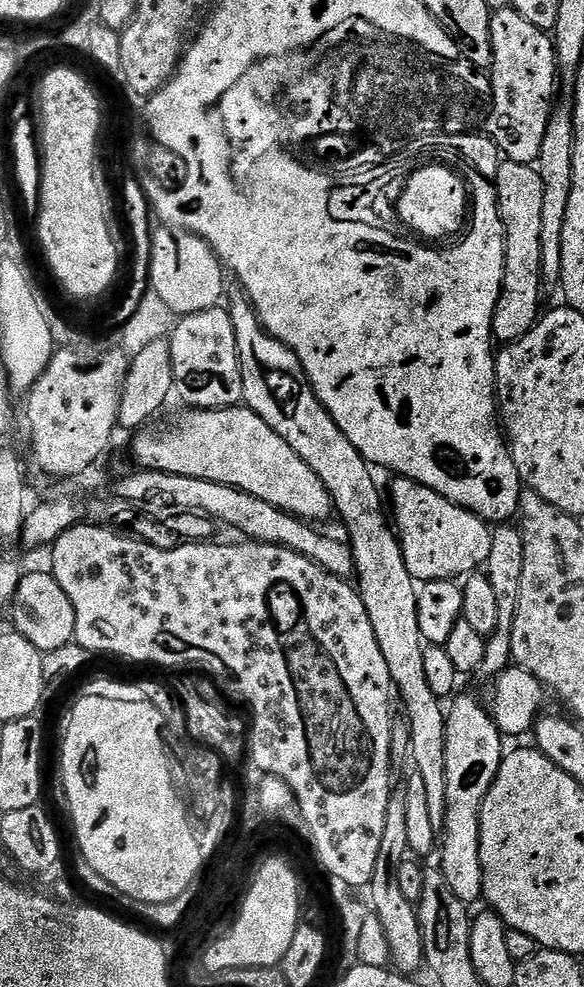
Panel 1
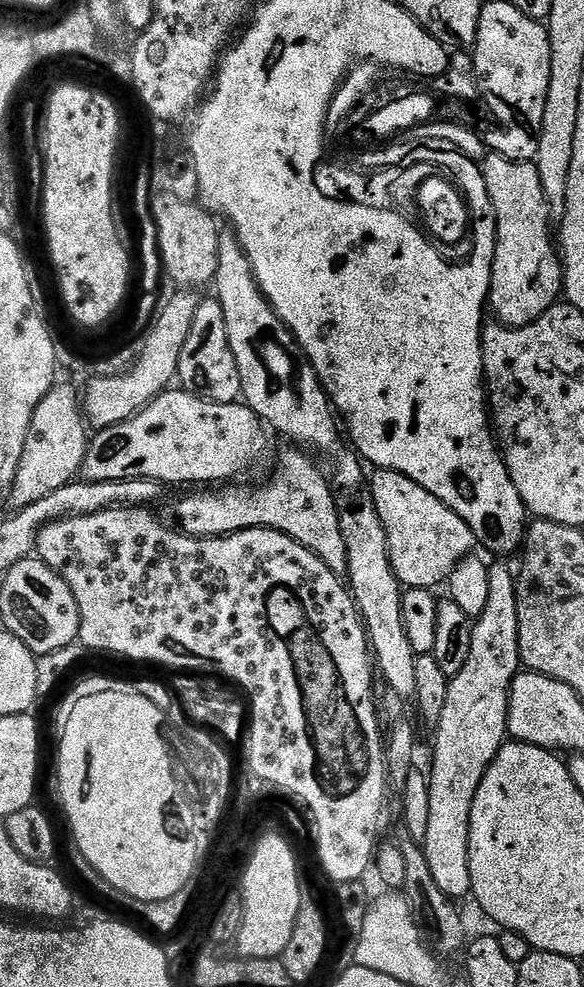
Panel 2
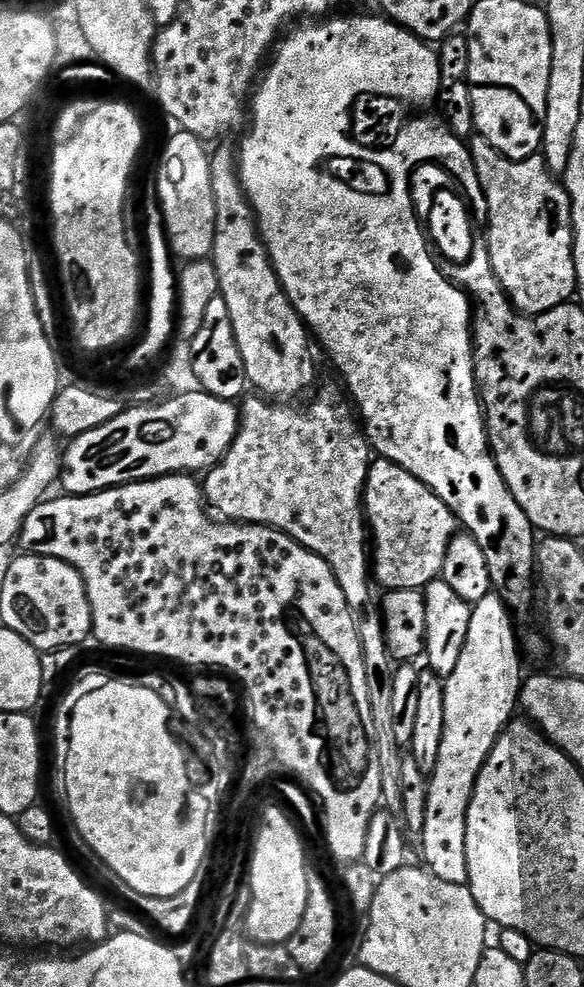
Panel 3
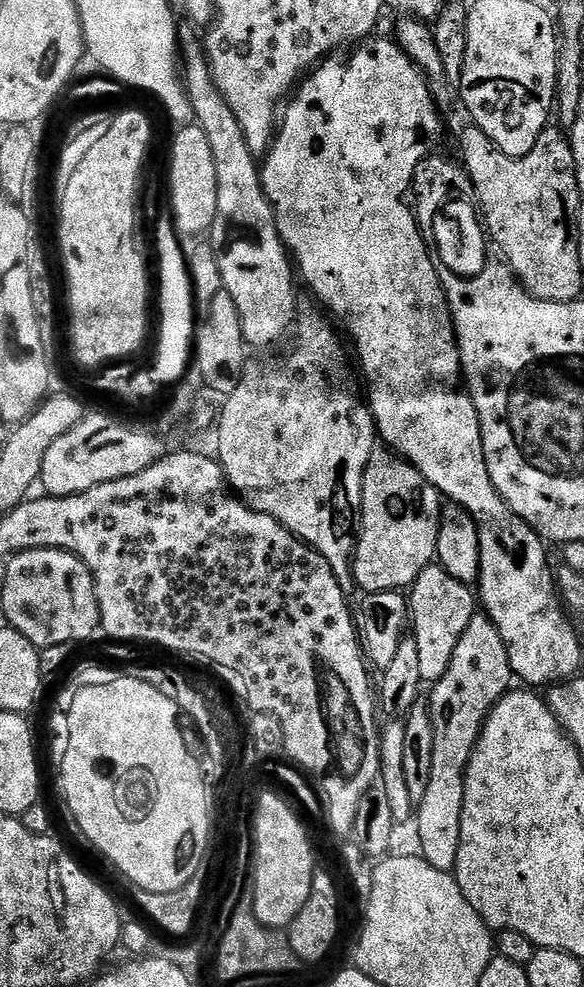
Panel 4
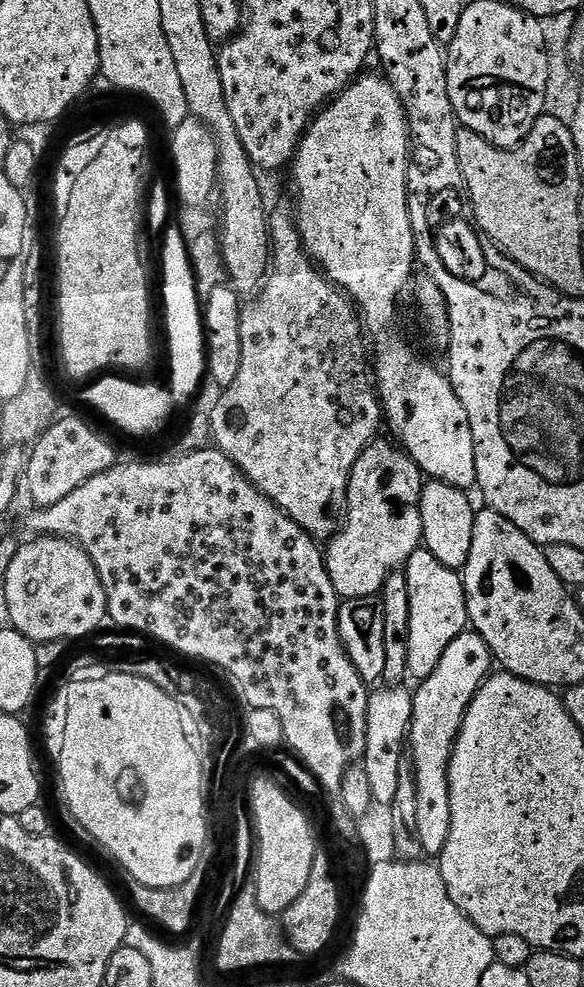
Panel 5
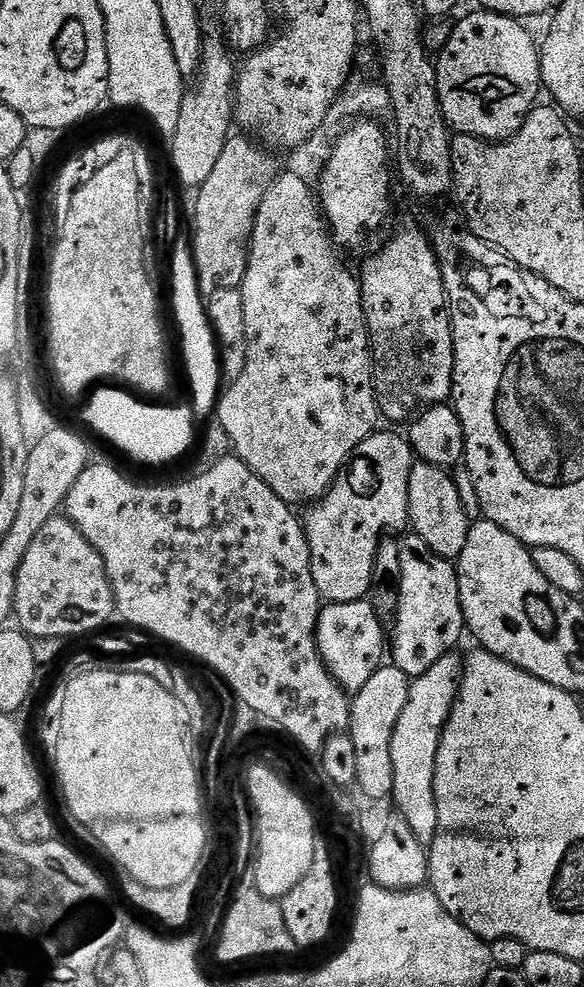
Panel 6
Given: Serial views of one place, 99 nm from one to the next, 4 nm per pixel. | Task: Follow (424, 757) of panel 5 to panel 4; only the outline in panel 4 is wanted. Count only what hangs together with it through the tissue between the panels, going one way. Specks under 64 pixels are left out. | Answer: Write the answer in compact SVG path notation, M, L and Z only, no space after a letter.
M473 619L454 646L454 658L440 680L431 685L432 697L426 700L434 726L434 762L430 766L430 786L426 798L414 812L414 829L420 839L419 855L430 866L443 872L456 867L458 846L462 834L462 802L464 801L464 772L480 737L488 715L514 684L512 667L502 638L495 630L484 632L485 621Z

